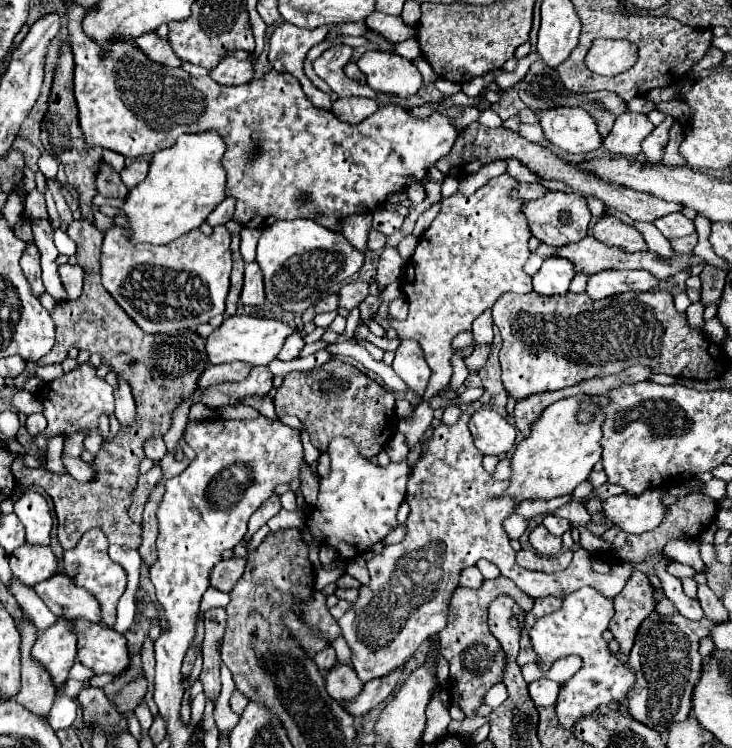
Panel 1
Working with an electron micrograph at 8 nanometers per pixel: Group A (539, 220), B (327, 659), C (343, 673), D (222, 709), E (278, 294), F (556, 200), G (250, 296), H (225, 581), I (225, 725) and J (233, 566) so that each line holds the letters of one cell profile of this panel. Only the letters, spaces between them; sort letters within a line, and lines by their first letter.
A F
B
C
D I
E
G
H J

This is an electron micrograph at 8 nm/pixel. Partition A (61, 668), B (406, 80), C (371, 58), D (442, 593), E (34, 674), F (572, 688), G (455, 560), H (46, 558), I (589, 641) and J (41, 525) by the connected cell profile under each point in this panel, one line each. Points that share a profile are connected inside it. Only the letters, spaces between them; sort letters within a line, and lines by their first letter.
A
B C
D G
E
F I
H
J

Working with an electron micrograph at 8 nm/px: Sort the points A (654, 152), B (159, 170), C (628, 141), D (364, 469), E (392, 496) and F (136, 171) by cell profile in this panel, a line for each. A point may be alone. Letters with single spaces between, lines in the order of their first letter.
A
B
C
D E
F

